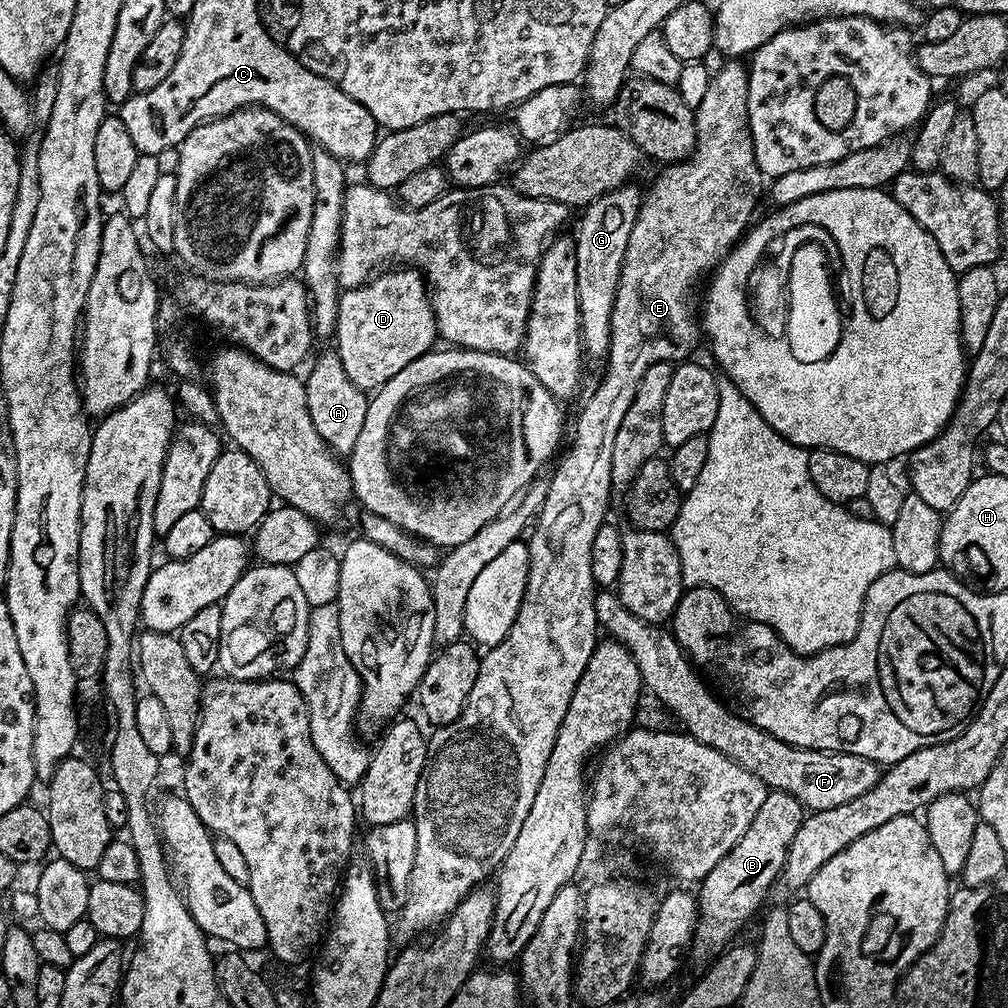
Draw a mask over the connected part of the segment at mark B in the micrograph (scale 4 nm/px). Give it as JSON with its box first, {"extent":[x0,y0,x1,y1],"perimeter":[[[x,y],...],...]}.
{"extent":[690,790,806,966],"perimeter":[[[769,790],[766,794],[766,802],[762,802],[761,808],[758,809],[758,814],[754,814],[754,822],[750,822],[750,826],[746,826],[746,834],[742,834],[742,838],[738,838],[738,842],[734,842],[734,846],[724,855],[722,862],[718,862],[718,866],[714,866],[714,870],[710,870],[710,874],[706,874],[704,880],[699,881],[698,888],[698,911],[696,913],[696,929],[692,931],[692,943],[690,945],[690,956],[693,956],[701,966],[707,965],[709,962],[715,960],[733,941],[732,936],[736,935],[740,927],[755,914],[760,908],[760,903],[768,896],[768,891],[771,890],[772,884],[774,885],[780,879],[780,872],[784,868],[784,863],[786,862],[786,854],[790,850],[790,842],[794,842],[794,834],[798,834],[798,826],[802,826],[806,815],[806,809],[804,805],[798,802],[798,798],[794,798],[790,794],[785,792],[777,792],[775,790]]]}

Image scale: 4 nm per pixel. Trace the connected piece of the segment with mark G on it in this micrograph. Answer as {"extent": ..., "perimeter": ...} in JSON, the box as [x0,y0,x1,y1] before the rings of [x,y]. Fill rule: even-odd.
{"extent":[574,182,642,361],"perimeter":[[[629,182],[622,188],[615,188],[599,196],[583,209],[580,225],[574,231],[574,255],[578,270],[578,302],[580,303],[580,342],[585,357],[592,360],[607,361],[610,350],[610,322],[612,307],[616,301],[616,291],[620,285],[620,271],[624,265],[626,246],[630,242],[630,230],[634,230],[634,222],[640,213],[642,192],[635,188],[635,183]]]}

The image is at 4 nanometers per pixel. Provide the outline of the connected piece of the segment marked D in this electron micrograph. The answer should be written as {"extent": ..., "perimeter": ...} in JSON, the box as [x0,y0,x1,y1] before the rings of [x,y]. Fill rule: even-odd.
{"extent":[334,271,438,390],"perimeter":[[[381,271],[358,287],[343,289],[340,293],[334,350],[340,355],[342,370],[346,370],[346,378],[350,378],[354,386],[363,390],[375,390],[390,382],[394,374],[398,374],[398,370],[410,366],[410,362],[433,351],[435,344],[432,343],[437,343],[438,340],[436,315],[432,309],[429,285],[419,271],[400,271],[404,272]]]}

